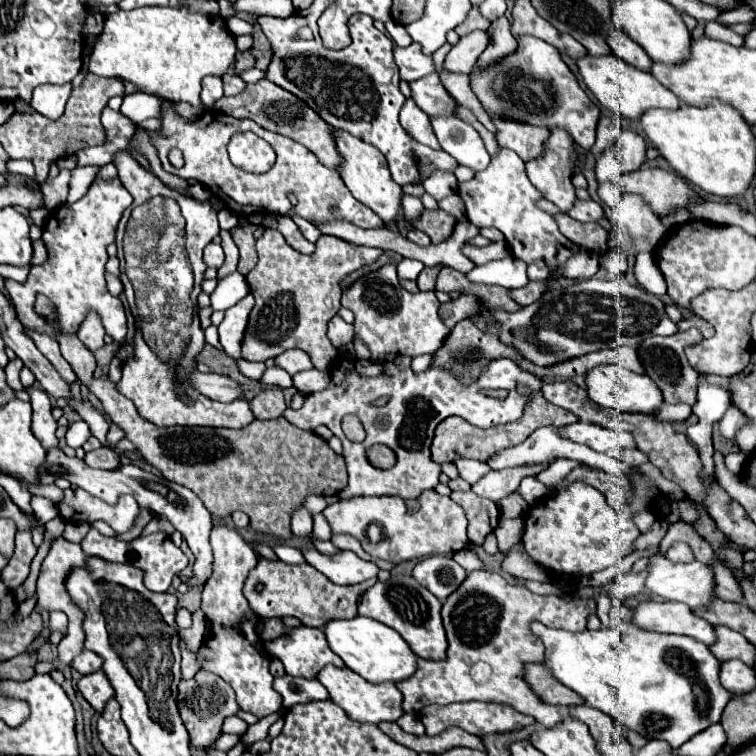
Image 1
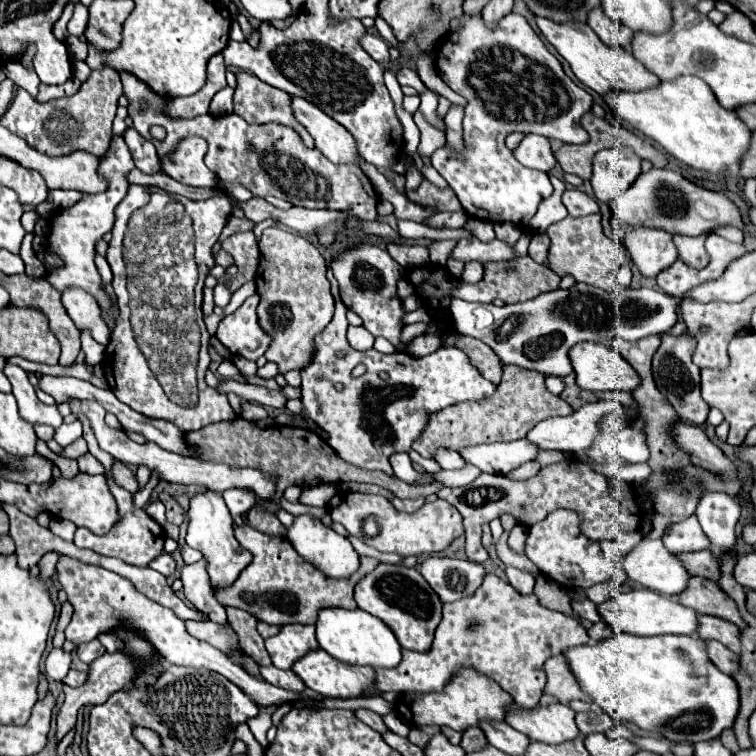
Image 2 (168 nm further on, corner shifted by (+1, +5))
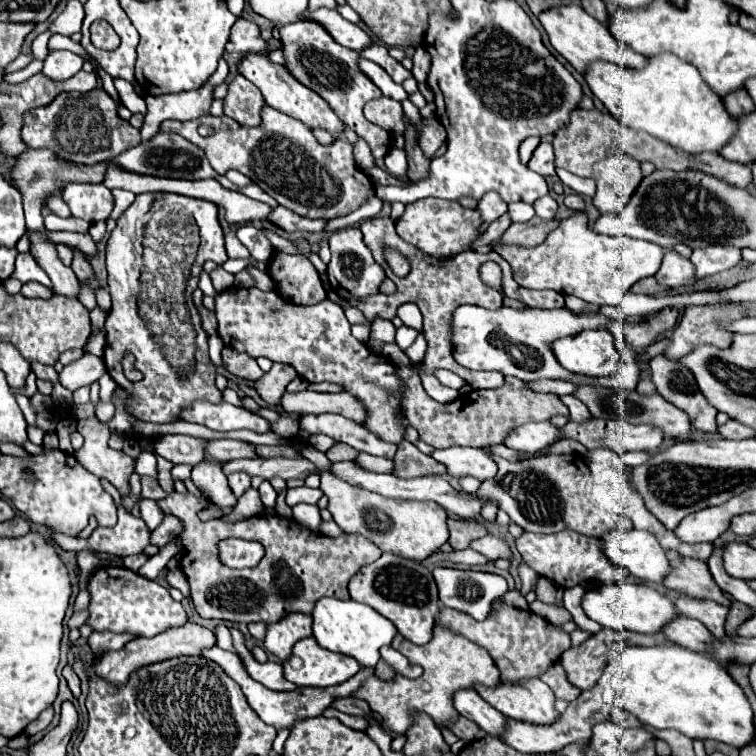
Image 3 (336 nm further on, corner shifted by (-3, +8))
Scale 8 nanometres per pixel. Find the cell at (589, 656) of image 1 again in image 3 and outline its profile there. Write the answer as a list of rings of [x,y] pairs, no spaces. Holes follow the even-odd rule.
[[[664,642],[662,646],[652,646],[652,648],[648,648],[648,646],[626,646],[616,658],[608,660],[608,664],[602,668],[602,676],[600,676],[598,684],[604,686],[604,682],[608,682],[608,684],[612,686],[612,690],[616,692],[616,696],[614,696],[614,706],[624,708],[626,712],[634,714],[642,724],[648,724],[648,726],[652,726],[652,728],[658,728],[658,730],[672,728],[672,730],[682,732],[682,734],[688,736],[688,738],[698,738],[698,740],[712,738],[712,740],[726,742],[726,744],[736,746],[736,748],[742,748],[742,746],[746,746],[746,744],[750,744],[750,742],[754,740],[754,722],[752,722],[752,708],[750,708],[750,704],[748,704],[748,698],[744,696],[742,688],[732,680],[732,676],[728,676],[726,668],[720,668],[720,664],[716,664],[716,660],[712,660],[710,656],[696,654],[696,652],[686,650],[686,648],[682,648],[682,646],[678,646],[678,644],[672,644],[672,642]]]

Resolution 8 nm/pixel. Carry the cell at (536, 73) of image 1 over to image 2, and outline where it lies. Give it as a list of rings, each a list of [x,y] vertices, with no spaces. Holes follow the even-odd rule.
[[[464,13],[464,15],[460,17],[460,27],[458,27],[458,31],[450,31],[450,33],[448,33],[446,37],[442,37],[442,39],[438,41],[438,45],[436,45],[436,73],[438,73],[438,77],[440,77],[452,91],[456,91],[458,95],[462,95],[462,97],[466,99],[466,105],[464,105],[464,123],[462,123],[462,125],[464,125],[464,135],[462,135],[464,147],[462,147],[460,151],[450,149],[448,145],[446,145],[446,147],[440,147],[440,149],[430,157],[430,159],[432,159],[432,167],[434,167],[434,169],[446,179],[446,183],[454,189],[458,201],[462,203],[464,211],[466,211],[470,217],[488,219],[488,221],[508,221],[508,223],[514,223],[514,225],[518,225],[520,229],[526,231],[526,229],[528,229],[528,221],[534,217],[538,205],[552,193],[552,183],[550,183],[550,179],[548,179],[546,173],[532,171],[532,169],[524,167],[521,163],[516,161],[516,157],[512,155],[512,151],[506,146],[506,137],[508,137],[510,133],[514,133],[514,131],[520,131],[520,133],[536,133],[536,135],[560,139],[562,143],[584,143],[584,141],[588,141],[588,133],[580,127],[580,117],[590,111],[590,107],[592,107],[592,97],[590,97],[582,87],[578,87],[578,85],[562,71],[560,61],[546,49],[546,45],[544,45],[544,43],[540,41],[540,37],[534,33],[534,29],[528,25],[528,21],[526,21],[522,15],[516,15],[516,13],[504,15],[504,17],[496,23],[494,29],[490,29],[490,27],[484,23],[482,15],[466,15],[466,13]]]

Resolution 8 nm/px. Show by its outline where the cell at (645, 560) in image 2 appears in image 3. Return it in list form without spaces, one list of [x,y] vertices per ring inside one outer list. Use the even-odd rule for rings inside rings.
[[[612,530],[602,536],[604,554],[624,566],[632,576],[646,582],[662,582],[672,566],[668,564],[668,556],[658,544],[658,540],[640,530]]]

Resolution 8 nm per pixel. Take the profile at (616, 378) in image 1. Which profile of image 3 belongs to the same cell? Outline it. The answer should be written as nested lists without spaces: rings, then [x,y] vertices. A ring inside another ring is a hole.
[[[584,330],[576,336],[556,340],[552,350],[560,364],[574,374],[614,376],[620,366],[616,338],[610,330]]]

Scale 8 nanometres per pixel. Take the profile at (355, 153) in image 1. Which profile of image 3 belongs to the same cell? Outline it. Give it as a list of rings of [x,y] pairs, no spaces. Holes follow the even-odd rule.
[[[248,54],[238,64],[238,70],[240,70],[240,74],[244,78],[252,80],[260,88],[260,92],[262,92],[268,106],[272,106],[272,108],[276,108],[280,112],[286,112],[288,116],[304,122],[312,130],[314,128],[324,128],[334,138],[342,138],[342,134],[344,134],[342,120],[338,120],[338,116],[332,112],[332,108],[328,108],[328,104],[324,104],[324,100],[320,96],[316,96],[316,92],[312,92],[310,88],[302,86],[296,78],[292,78],[290,72],[284,66],[270,62],[266,56],[260,56],[260,54]]]

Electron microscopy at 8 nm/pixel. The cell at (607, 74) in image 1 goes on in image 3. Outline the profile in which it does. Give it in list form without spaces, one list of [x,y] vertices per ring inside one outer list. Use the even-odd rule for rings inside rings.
[[[570,4],[562,8],[550,8],[538,16],[544,30],[550,36],[550,44],[580,72],[586,74],[586,68],[594,62],[614,62],[624,68],[642,68],[646,64],[646,58],[638,52],[630,50],[622,40],[616,40],[612,32],[606,26],[600,26],[592,16],[588,16],[582,6]]]

